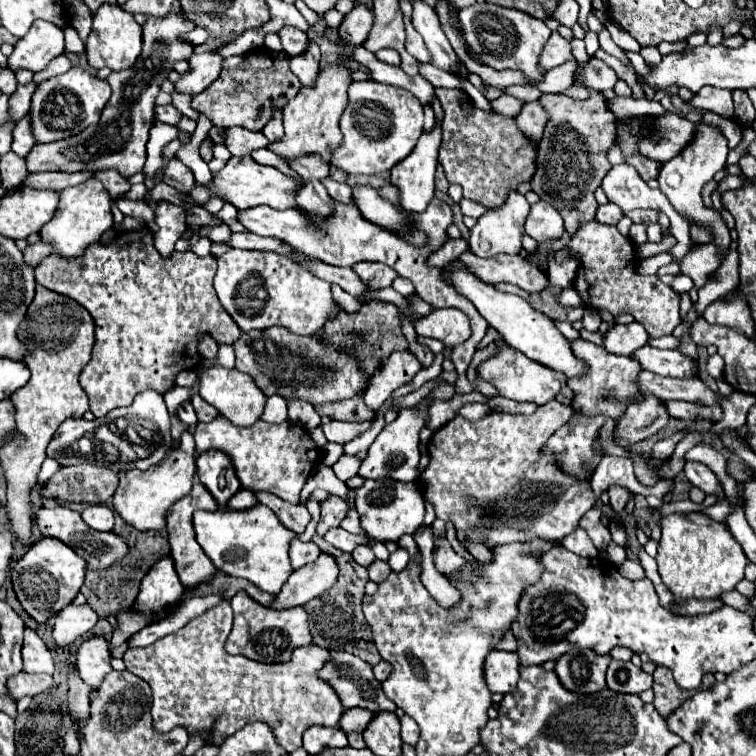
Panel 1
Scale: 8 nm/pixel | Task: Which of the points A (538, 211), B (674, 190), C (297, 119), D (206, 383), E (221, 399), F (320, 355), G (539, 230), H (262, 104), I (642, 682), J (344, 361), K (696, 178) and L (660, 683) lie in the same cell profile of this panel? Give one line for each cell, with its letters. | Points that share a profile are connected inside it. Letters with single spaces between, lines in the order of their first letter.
A G
B K
C
D E
F J
H
I
L

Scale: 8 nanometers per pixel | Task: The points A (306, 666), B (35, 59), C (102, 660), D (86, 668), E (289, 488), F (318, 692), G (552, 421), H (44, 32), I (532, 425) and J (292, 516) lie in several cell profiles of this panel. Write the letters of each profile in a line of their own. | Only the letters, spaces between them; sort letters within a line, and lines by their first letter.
A F
B H
C D
E
G I
J

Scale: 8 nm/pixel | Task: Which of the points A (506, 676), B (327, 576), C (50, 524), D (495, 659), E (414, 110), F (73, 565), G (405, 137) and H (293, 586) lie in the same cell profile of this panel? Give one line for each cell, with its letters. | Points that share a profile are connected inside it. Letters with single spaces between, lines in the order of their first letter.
A D
B H
C
E G
F

